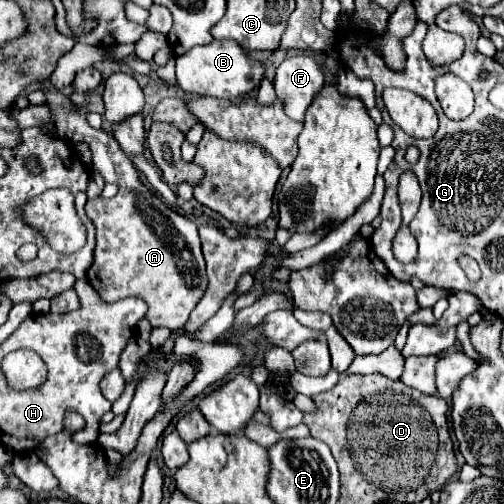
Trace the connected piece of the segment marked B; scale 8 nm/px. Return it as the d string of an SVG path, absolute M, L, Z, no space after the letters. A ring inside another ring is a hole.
M214 40L208 46L194 46L176 60L176 78L188 96L212 96L238 100L248 96L264 78L264 64L246 56L234 40Z

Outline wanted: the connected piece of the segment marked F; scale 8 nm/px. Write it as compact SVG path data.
M294 56L276 68L276 96L284 102L286 114L296 122L302 122L310 102L320 94L322 84L322 64L312 56Z

